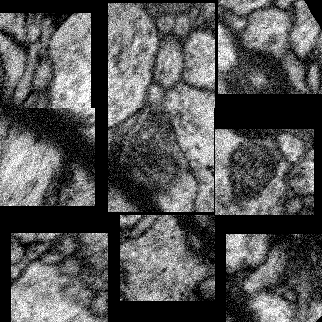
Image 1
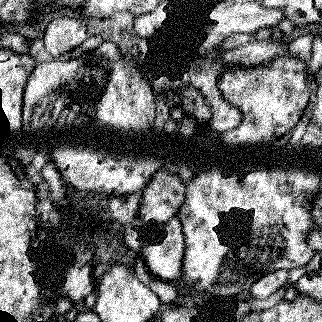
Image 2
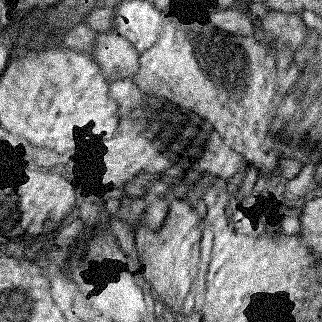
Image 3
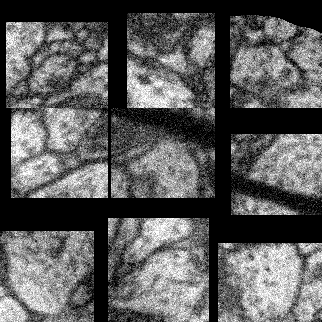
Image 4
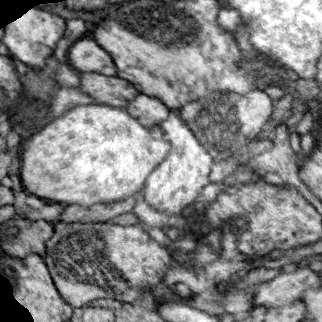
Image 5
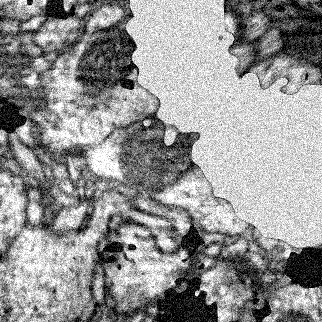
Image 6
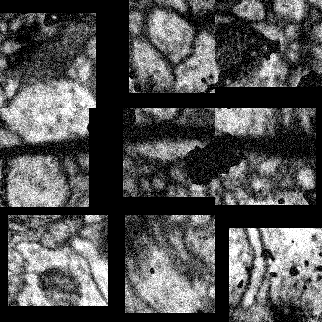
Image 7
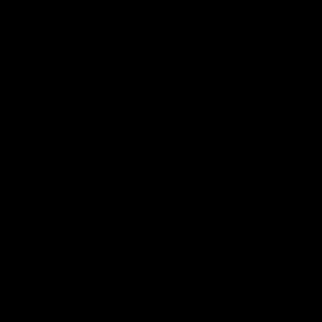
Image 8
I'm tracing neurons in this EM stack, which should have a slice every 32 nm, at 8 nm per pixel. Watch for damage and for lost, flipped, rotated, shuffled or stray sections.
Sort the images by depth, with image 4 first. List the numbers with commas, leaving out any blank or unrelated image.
4, 1, 6, 3, 7, 2, 5

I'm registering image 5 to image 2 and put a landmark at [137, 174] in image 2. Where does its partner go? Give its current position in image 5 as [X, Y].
[95, 115]

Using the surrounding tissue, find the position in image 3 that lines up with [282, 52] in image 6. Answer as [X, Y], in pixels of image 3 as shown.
[60, 47]

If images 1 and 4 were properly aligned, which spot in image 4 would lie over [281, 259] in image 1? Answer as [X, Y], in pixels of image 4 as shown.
[162, 57]

